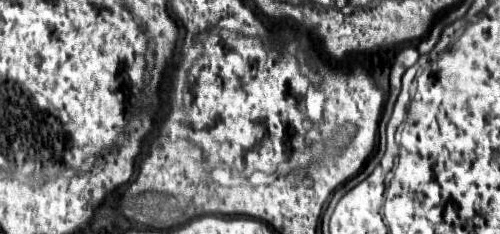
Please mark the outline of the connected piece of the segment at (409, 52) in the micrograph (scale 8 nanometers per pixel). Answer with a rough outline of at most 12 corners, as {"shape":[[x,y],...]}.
{"shape":[[414,46],[396,56],[390,72],[390,92],[384,104],[382,126],[391,118],[400,94],[400,78],[418,62]]}

